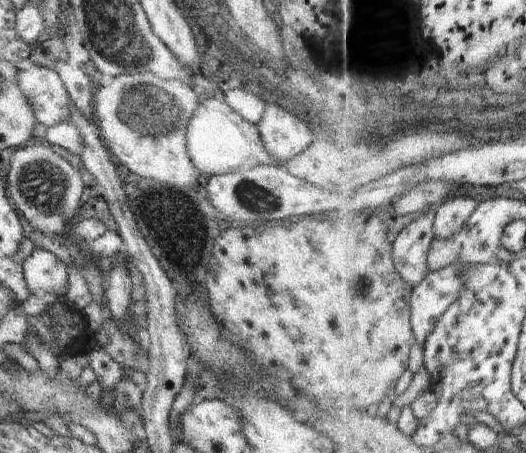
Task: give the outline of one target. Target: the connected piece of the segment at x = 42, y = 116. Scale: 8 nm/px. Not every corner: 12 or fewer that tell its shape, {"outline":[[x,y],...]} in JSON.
{"outline":[[22,69],[17,79],[39,123],[70,119],[55,70]]}

